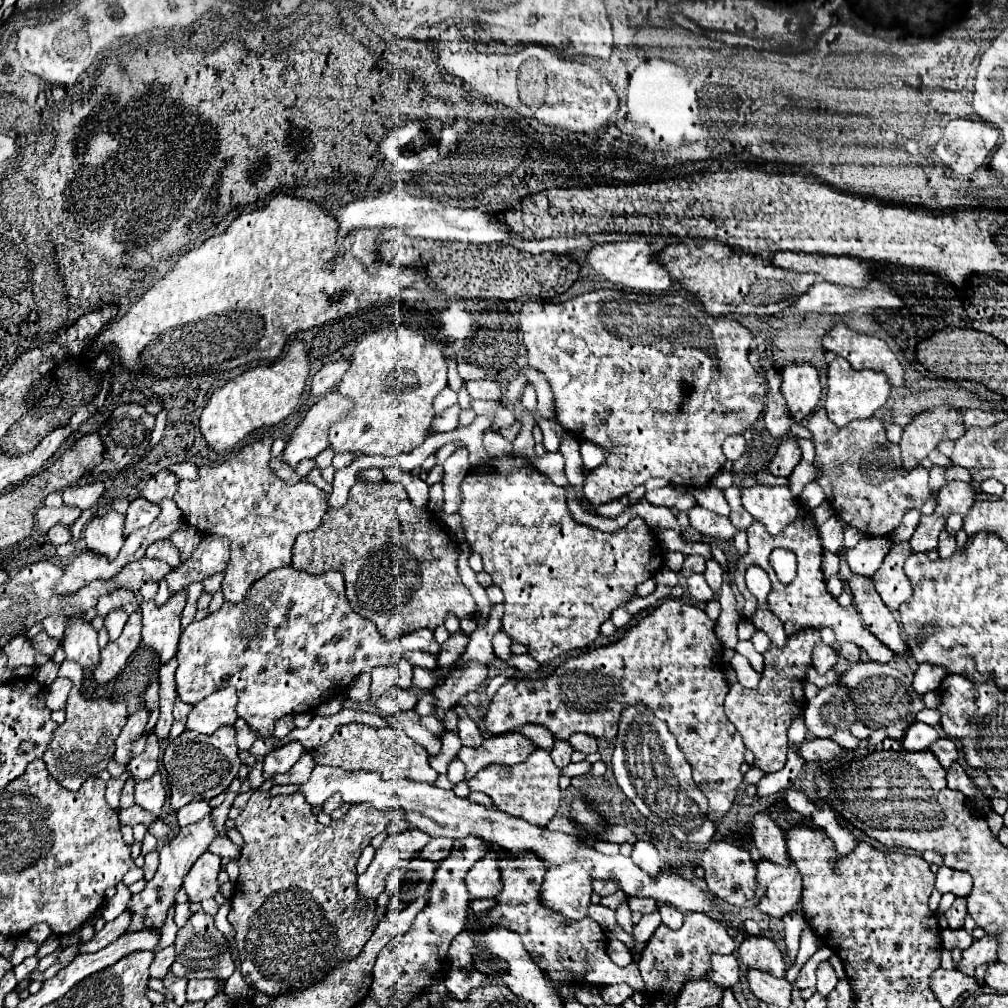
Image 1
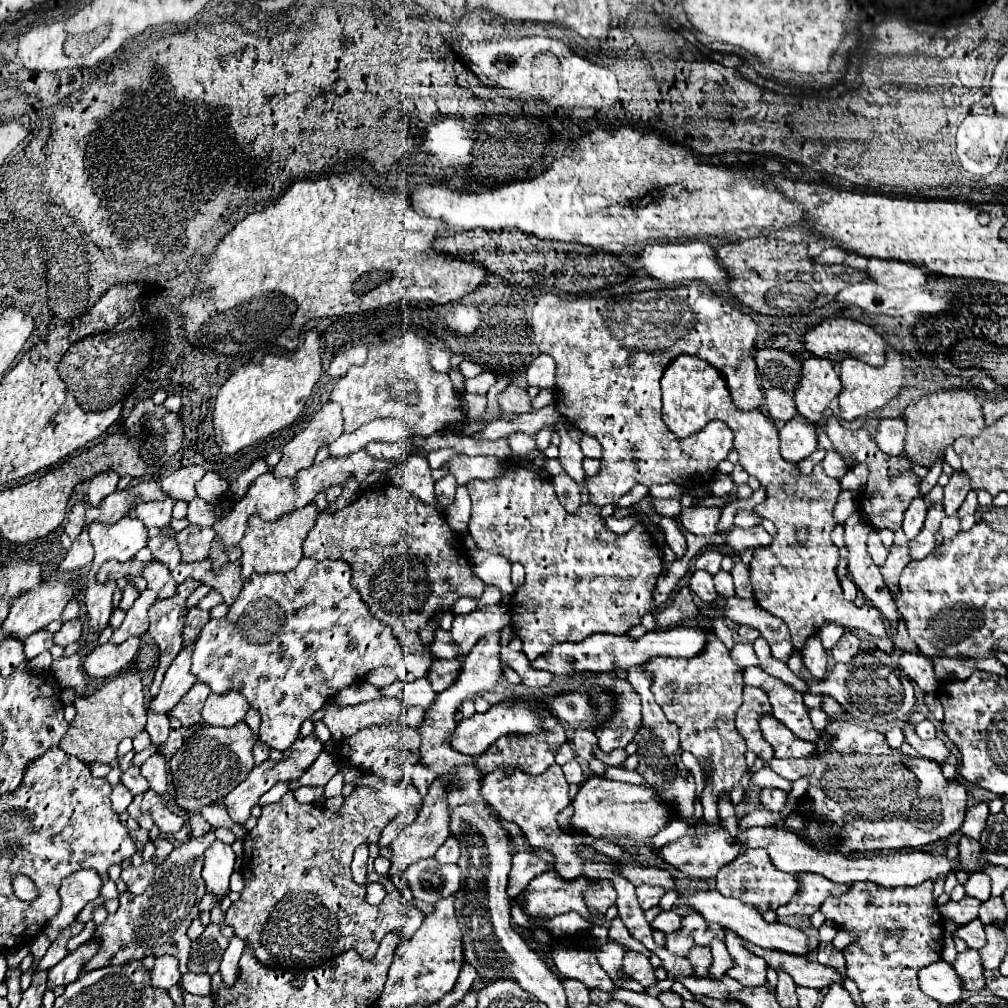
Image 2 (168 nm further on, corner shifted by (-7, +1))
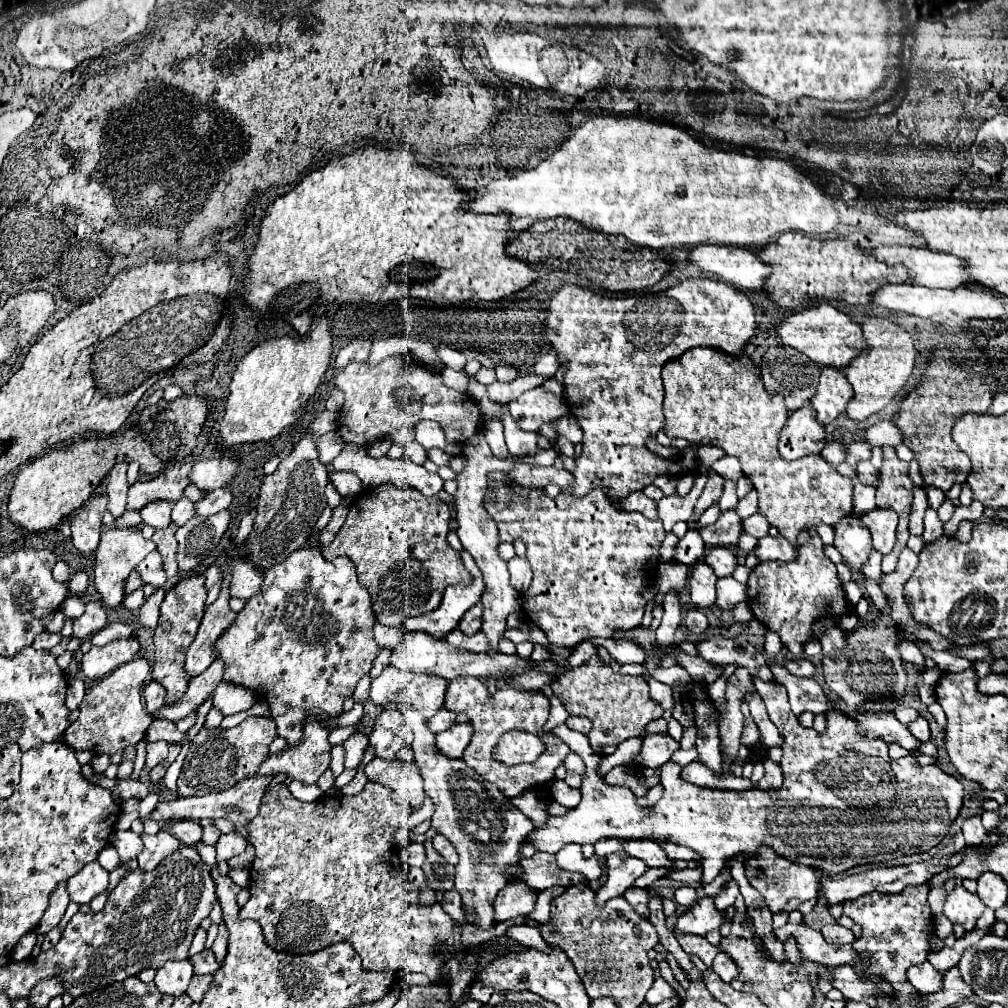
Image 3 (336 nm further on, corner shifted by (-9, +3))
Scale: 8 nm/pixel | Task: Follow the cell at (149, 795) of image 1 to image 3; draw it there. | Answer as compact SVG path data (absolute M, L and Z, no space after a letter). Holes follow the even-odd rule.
M158 740L158 742L148 742L146 744L146 766L152 768L160 764L168 756L168 742Z

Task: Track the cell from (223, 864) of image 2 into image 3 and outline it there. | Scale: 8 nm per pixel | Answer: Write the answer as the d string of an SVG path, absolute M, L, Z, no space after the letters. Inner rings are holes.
M236 830L228 832L228 834L222 834L222 838L218 840L216 844L216 850L218 850L218 862L222 860L230 860L232 856L236 854L242 854L246 850L248 842L244 840L242 834L238 834Z

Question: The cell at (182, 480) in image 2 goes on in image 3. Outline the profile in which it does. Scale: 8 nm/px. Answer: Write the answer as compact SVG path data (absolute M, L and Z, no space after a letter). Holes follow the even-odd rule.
M214 458L214 460L200 460L194 464L192 468L192 482L194 486L198 486L200 490L216 490L216 488L224 488L238 470L238 460L230 460L230 458Z

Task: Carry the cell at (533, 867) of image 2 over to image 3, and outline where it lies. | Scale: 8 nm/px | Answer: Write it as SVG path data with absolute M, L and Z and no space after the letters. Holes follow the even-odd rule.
M536 852L532 858L522 858L522 862L524 862L524 870L528 870L528 886L532 886L536 890L546 890L550 886L568 888L578 882L588 882L584 878L584 874L580 874L580 872L562 870L556 864L554 854Z

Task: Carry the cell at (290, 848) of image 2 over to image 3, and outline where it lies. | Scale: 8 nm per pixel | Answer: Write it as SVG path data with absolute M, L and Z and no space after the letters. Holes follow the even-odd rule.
M368 782L366 788L356 794L356 796L344 796L344 794L330 794L330 796L322 796L320 800L314 802L300 802L296 800L286 784L276 784L274 788L270 788L264 796L264 802L260 806L260 812L256 814L256 818L252 818L248 822L248 840L250 844L256 848L256 860L250 866L250 900L246 906L242 906L240 910L240 918L250 918L256 920L262 930L264 930L264 940L268 946L272 946L278 952L294 952L294 954L308 954L308 952L316 952L322 950L334 942L340 940L348 940L354 950L360 954L362 958L362 966L364 970L374 970L374 972L382 972L382 970L406 970L406 972L420 972L424 976L428 976L432 982L440 976L442 968L446 966L446 962L456 954L456 942L454 942L454 926L456 922L442 910L440 902L432 904L432 906L416 906L414 900L414 888L408 882L408 862L404 858L404 852L400 848L396 848L392 844L392 836L396 832L396 828L400 826L400 814L402 808L390 798L390 790L384 788L382 784L376 782Z

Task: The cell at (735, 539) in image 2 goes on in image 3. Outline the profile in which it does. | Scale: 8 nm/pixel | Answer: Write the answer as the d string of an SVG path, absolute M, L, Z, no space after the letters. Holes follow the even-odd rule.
M764 536L758 540L758 546L754 554L764 562L764 560L782 560L782 562L792 562L796 560L796 548L782 536Z

